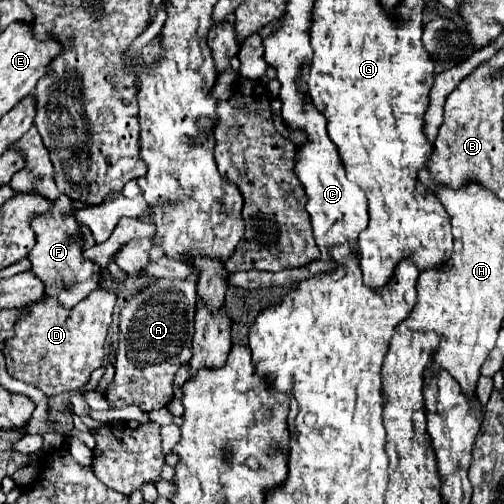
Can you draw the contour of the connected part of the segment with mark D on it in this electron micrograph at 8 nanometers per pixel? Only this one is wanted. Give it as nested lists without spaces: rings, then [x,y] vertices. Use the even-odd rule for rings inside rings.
[[[96,288],[74,308],[60,306],[58,298],[44,296],[28,304],[28,314],[16,322],[14,336],[4,342],[6,368],[10,376],[38,386],[46,396],[72,392],[90,380],[90,374],[102,366],[104,340],[112,322],[116,304],[114,288]]]

